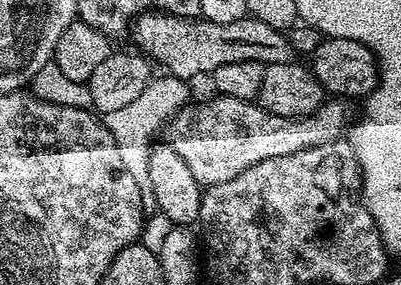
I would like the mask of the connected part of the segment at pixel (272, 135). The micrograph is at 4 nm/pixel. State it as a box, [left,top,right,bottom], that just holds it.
[168,96,347,188]

